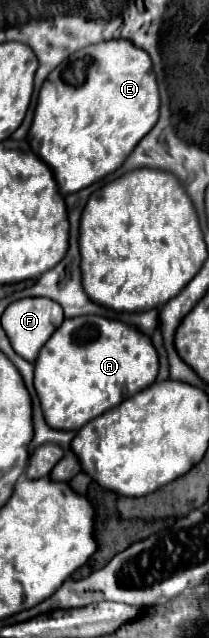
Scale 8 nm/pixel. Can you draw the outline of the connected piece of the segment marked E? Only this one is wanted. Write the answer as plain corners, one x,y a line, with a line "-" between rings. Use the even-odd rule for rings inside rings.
125,39
89,45
57,65
37,97
27,141
53,171
61,195
77,193
117,171
159,119
159,89
151,59

